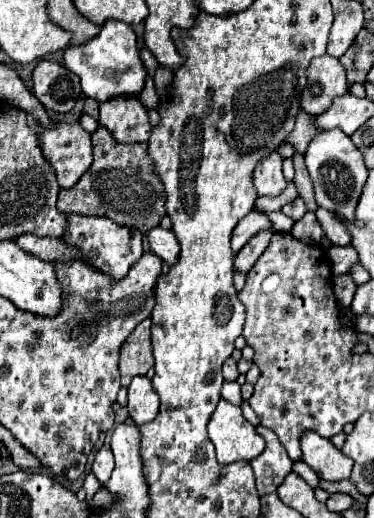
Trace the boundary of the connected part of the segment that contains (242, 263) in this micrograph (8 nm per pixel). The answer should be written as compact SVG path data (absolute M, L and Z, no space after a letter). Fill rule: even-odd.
M260 231L260 235L256 235L256 239L250 239L240 253L234 257L234 267L240 273L248 273L252 269L252 265L256 263L256 259L264 253L264 249L268 247L270 239L272 239L274 231Z

